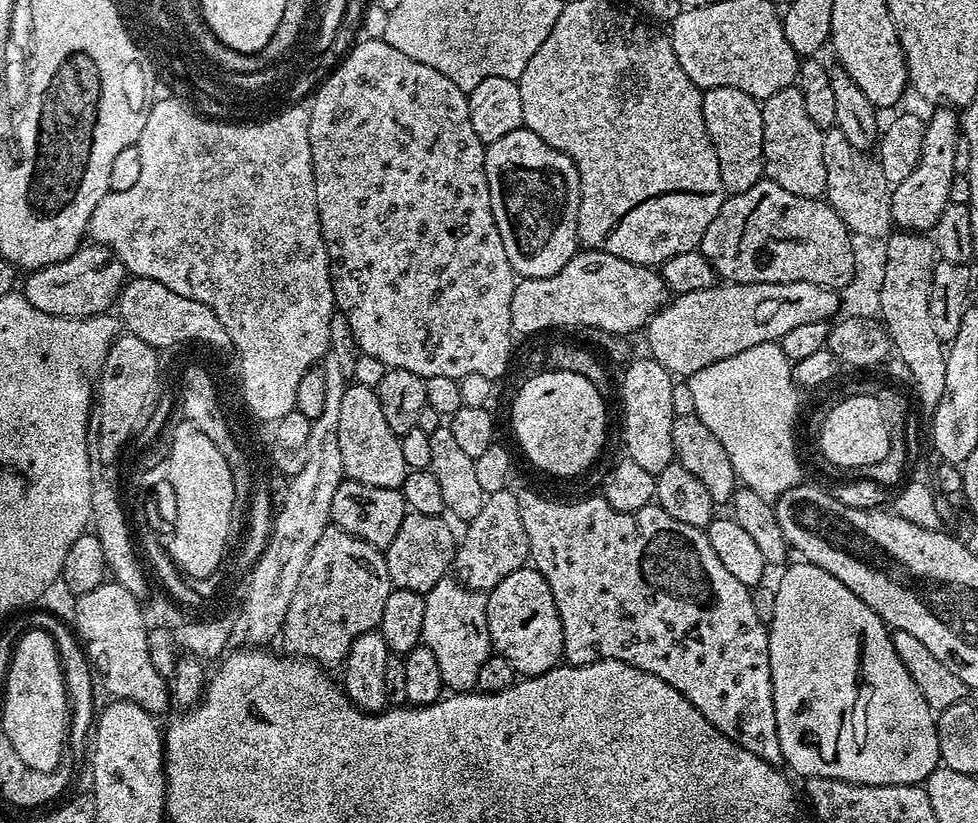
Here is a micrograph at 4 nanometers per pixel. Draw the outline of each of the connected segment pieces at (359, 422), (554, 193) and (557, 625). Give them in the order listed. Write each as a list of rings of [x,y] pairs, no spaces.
[[[355,382],[349,383],[342,394],[342,407],[338,414],[338,450],[342,450],[345,477],[366,486],[400,489],[410,471],[406,458],[402,458],[400,437],[390,430],[382,415],[382,402],[378,402],[376,389]]]
[[[521,126],[518,130],[510,130],[498,142],[487,145],[484,149],[484,165],[486,166],[486,182],[490,186],[490,210],[494,210],[494,222],[498,226],[498,234],[502,234],[502,246],[506,246],[506,258],[510,258],[510,266],[517,277],[533,280],[534,278],[546,278],[550,274],[558,274],[566,262],[570,262],[578,251],[576,239],[576,223],[578,222],[578,202],[580,201],[580,179],[574,162],[562,150],[554,150],[538,134],[531,132],[529,128]]]
[[[525,566],[514,570],[512,574],[498,582],[496,588],[487,593],[487,597],[486,622],[495,655],[506,658],[506,662],[510,662],[513,670],[524,678],[546,674],[561,663],[564,655],[564,635],[562,622],[558,618],[558,606],[554,606],[554,594],[550,594],[550,586],[537,568]]]

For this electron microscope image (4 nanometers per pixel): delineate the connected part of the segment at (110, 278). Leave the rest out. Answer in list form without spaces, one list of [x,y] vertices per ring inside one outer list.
[[[95,242],[85,243],[70,258],[62,262],[48,264],[44,268],[33,268],[22,280],[22,295],[28,299],[34,310],[42,310],[42,314],[54,314],[55,316],[102,316],[109,311],[108,308],[120,299],[120,291],[126,283],[126,269],[121,260],[117,260],[112,254],[111,248],[105,244]]]

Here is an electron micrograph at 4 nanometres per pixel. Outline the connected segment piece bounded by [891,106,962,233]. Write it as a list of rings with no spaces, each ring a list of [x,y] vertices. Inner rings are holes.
[[[948,106],[937,107],[933,112],[936,113],[932,117],[929,115],[924,125],[920,164],[914,166],[914,174],[910,174],[906,182],[891,189],[892,222],[900,230],[927,233],[936,227],[936,219],[949,203],[950,182],[956,176],[954,150],[958,147],[958,138],[962,135],[962,120]]]

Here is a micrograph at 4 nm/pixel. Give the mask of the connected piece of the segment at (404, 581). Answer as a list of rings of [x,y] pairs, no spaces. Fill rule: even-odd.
[[[409,512],[405,516],[402,526],[398,526],[398,534],[394,534],[394,542],[390,542],[386,550],[393,588],[426,593],[443,576],[449,575],[456,557],[458,536],[452,533],[447,522],[444,516],[427,516],[417,512]]]

